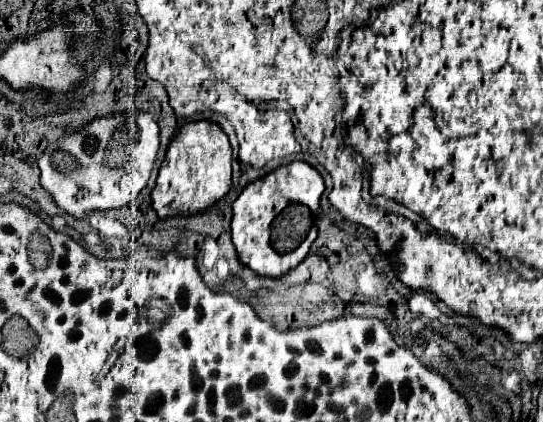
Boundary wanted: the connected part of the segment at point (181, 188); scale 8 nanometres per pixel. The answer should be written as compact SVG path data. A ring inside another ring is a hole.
M215 121L185 123L167 147L167 155L159 167L157 183L151 193L157 215L187 215L203 211L217 203L231 189L231 145L227 133Z

